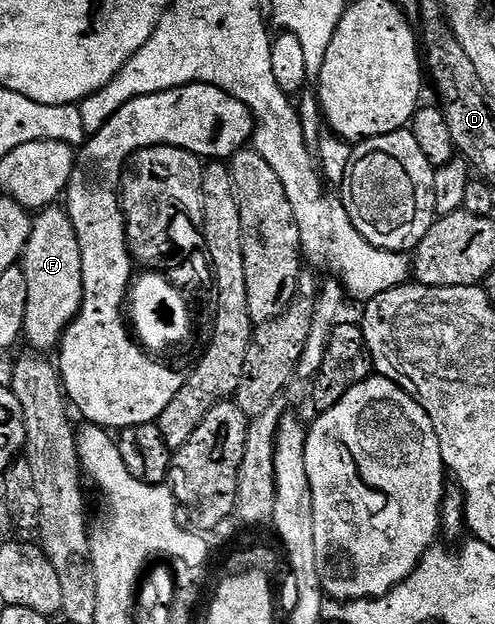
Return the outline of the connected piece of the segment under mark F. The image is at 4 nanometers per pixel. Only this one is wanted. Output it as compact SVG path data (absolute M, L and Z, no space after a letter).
M54 204L33 218L31 236L19 265L27 276L24 341L29 341L34 351L49 352L45 350L52 346L54 349L60 343L83 300L83 256L79 252L79 236L75 236L68 209Z

